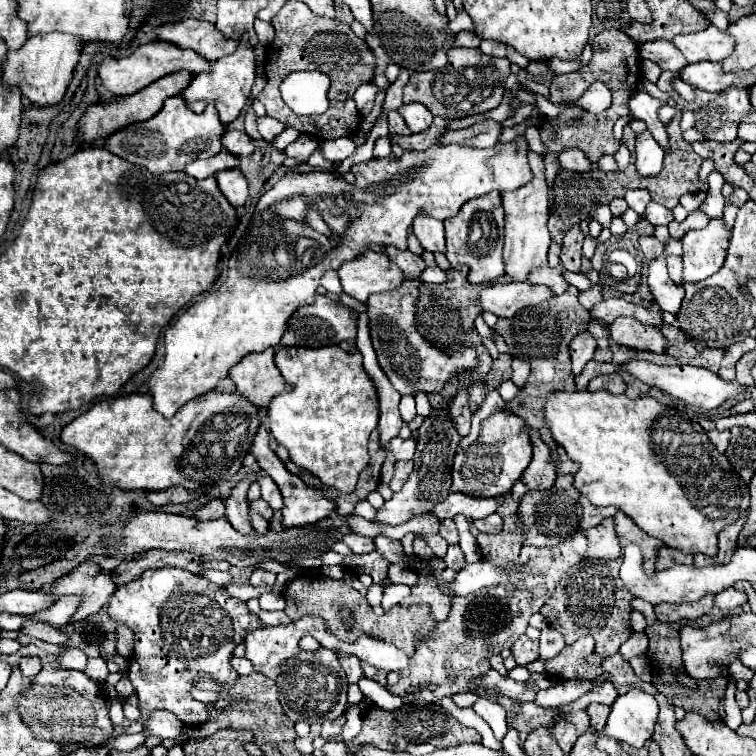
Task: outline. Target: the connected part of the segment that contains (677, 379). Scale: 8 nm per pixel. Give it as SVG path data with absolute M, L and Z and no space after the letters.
M628 361L624 365L624 369L628 373L632 373L634 377L638 377L640 381L652 385L652 387L658 387L666 393L670 393L672 397L678 397L690 405L696 405L696 407L702 407L702 409L716 409L720 407L724 401L728 399L734 399L736 395L748 391L748 387L736 383L736 381L728 381L728 379L722 379L718 377L716 373L708 371L708 369L702 369L702 367L694 367L694 365L656 365L656 363L650 363L650 361Z

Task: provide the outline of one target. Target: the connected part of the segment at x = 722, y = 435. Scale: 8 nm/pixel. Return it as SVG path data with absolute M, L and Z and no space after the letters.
M712 429L712 431L708 431L708 439L710 439L710 443L712 443L720 453L724 453L726 447L728 447L730 431L718 431L718 429Z

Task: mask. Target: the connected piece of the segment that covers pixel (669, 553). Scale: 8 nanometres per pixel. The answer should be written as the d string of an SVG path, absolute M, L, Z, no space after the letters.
M662 547L658 551L658 559L656 559L656 571L662 571L662 569L670 569L678 563L684 563L684 565L692 565L692 555L684 555L682 551L676 551L676 549L670 549L670 547Z

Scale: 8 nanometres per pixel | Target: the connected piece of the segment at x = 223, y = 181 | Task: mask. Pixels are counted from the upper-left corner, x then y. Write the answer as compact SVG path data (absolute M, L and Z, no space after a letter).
M240 169L220 171L214 177L216 177L216 183L218 183L220 191L224 193L224 197L228 199L228 203L232 207L244 205L244 201L248 197L248 183L246 183L244 175L240 173Z

